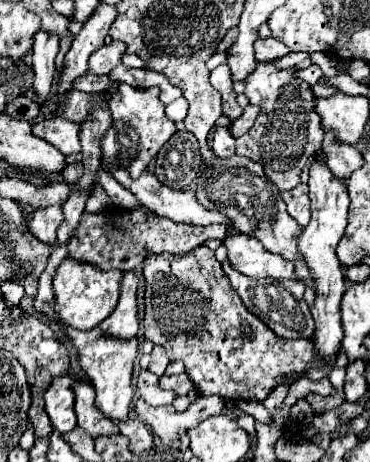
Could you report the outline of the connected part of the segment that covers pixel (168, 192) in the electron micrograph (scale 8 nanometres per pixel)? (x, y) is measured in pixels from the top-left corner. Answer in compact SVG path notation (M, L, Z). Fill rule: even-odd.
M111 167L109 173L111 173L125 189L129 189L129 191L137 197L137 201L139 201L141 205L145 205L149 211L153 211L153 213L157 213L157 215L169 217L169 219L173 219L173 221L177 221L177 223L191 223L191 225L229 223L223 213L209 211L209 209L205 209L203 205L199 205L195 193L191 193L191 191L173 191L173 189L165 187L163 183L159 183L159 179L157 179L153 173L149 173L149 171L145 171L139 179L131 179L131 175L129 175L125 169L119 169L119 167Z

